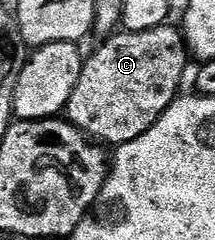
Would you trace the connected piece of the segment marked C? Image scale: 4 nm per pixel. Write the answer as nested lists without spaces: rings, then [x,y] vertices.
[[[166,22],[160,24],[155,30],[142,32],[121,30],[101,42],[101,45],[94,50],[93,57],[90,60],[88,57],[82,63],[79,82],[75,90],[71,90],[67,109],[69,123],[84,132],[90,140],[100,142],[105,146],[126,144],[139,138],[139,134],[146,132],[182,91],[181,79],[185,76],[187,45],[182,29],[172,28],[171,25],[172,23]]]

